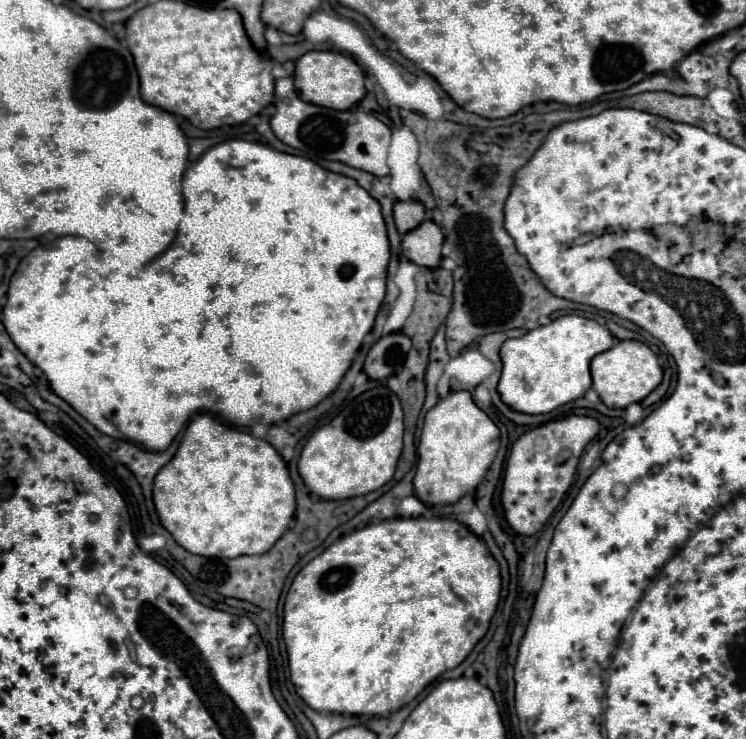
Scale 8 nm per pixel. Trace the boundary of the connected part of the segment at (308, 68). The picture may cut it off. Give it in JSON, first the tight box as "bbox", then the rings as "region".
{"bbox":[294,51,366,109],"region":[[[308,51],[306,55],[302,55],[296,61],[294,85],[302,101],[322,105],[328,109],[350,109],[366,95],[362,67],[350,55],[334,51]]]}

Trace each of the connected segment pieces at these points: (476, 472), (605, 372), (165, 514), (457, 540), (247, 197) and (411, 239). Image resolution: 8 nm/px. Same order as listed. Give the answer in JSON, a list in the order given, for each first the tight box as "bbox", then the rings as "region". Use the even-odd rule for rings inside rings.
[{"bbox":[414,391,500,503],"region":[[[450,391],[424,417],[418,443],[418,469],[414,475],[416,495],[424,503],[456,503],[486,475],[500,447],[500,429],[472,401],[470,391]]]},{"bbox":[590,341,662,409],"region":[[[620,341],[616,347],[596,355],[590,363],[590,371],[594,391],[610,409],[624,409],[632,403],[644,401],[662,381],[662,369],[658,365],[656,355],[640,341]]]},{"bbox":[154,413,296,557],"region":[[[208,413],[196,415],[174,455],[154,479],[154,505],[160,523],[172,533],[178,545],[202,557],[264,555],[288,529],[296,511],[294,485],[280,453],[264,439],[232,429]]]},{"bbox":[284,517,500,715],"region":[[[394,517],[378,523],[370,523],[364,529],[358,529],[350,535],[340,537],[330,545],[322,555],[312,559],[294,579],[284,605],[284,641],[290,659],[290,679],[296,687],[296,693],[314,709],[314,711],[332,711],[332,713],[352,713],[352,715],[390,715],[402,705],[410,703],[418,693],[422,693],[436,677],[444,671],[460,665],[474,645],[486,635],[490,619],[498,607],[500,599],[500,571],[486,543],[474,535],[464,523],[448,517]]]},{"bbox":[6,139,390,451],"region":[[[230,139],[208,149],[194,161],[182,181],[186,201],[184,217],[174,243],[152,263],[142,265],[144,253],[122,245],[118,251],[98,251],[84,237],[58,237],[48,247],[30,251],[10,279],[6,297],[6,331],[14,345],[44,371],[50,387],[70,403],[98,431],[112,437],[126,437],[148,451],[166,451],[172,439],[184,429],[188,419],[198,411],[220,409],[226,423],[234,427],[252,427],[256,423],[272,425],[300,411],[312,409],[326,399],[342,381],[352,359],[362,345],[364,335],[372,329],[376,313],[386,293],[386,269],[390,261],[390,243],[386,235],[380,203],[370,197],[356,181],[332,173],[312,159],[288,155],[269,145],[244,139]]]},{"bbox":[402,219,442,269],"region":[[[426,219],[402,237],[402,255],[420,267],[436,269],[442,261],[442,243],[442,229]]]}]

